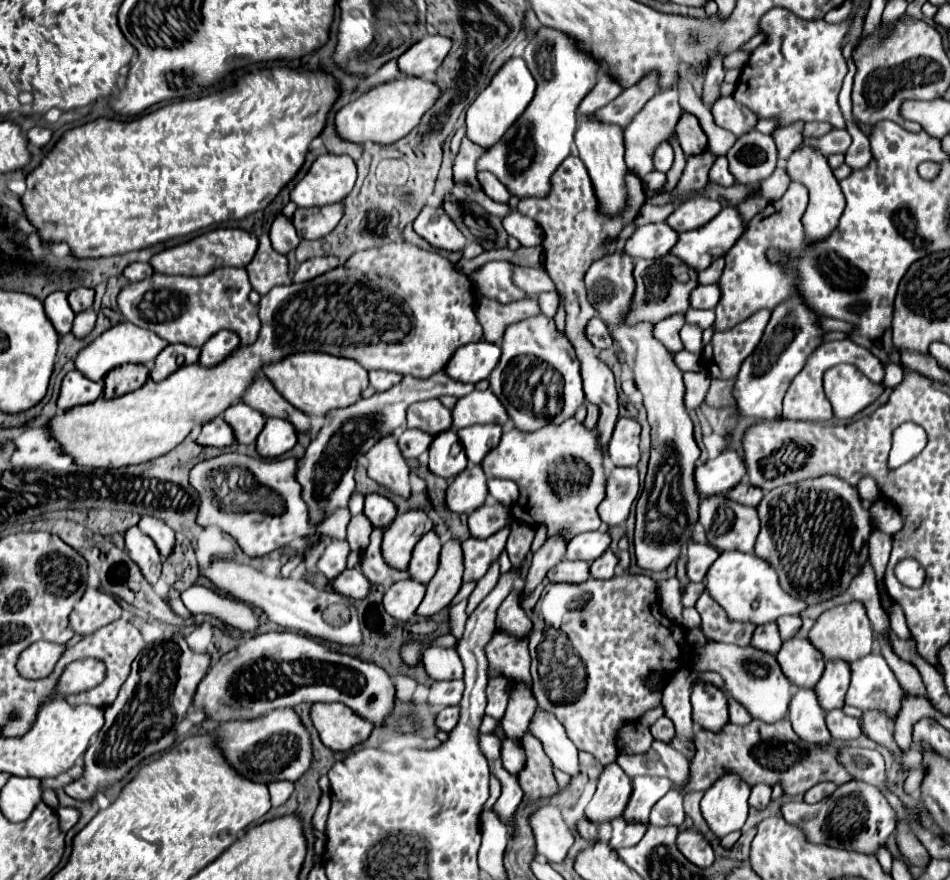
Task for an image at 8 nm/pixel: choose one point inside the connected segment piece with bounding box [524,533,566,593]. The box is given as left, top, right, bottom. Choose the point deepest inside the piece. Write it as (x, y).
(552, 552)

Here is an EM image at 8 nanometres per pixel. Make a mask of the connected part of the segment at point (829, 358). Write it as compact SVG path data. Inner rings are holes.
M830 341L830 343L822 343L820 349L816 349L816 353L812 353L812 357L808 357L804 369L794 377L792 385L788 387L786 391L786 397L784 397L784 419L792 419L792 421L798 421L798 419L818 419L818 421L828 421L834 417L834 411L832 411L832 405L830 401L826 399L824 395L824 389L822 389L822 375L834 367L834 365L840 365L840 363L850 363L850 365L856 365L860 371L864 371L864 375L872 381L872 383L882 383L884 379L884 363L874 357L870 351L862 351L856 343L852 341Z

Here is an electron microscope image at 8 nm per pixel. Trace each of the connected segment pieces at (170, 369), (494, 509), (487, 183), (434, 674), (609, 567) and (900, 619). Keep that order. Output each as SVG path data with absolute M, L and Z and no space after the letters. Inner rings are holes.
M172 343L156 357L154 369L150 371L150 379L152 381L162 381L178 369L180 357L184 359L186 365L190 365L190 363L198 361L198 355L200 355L198 347L190 347L190 345L184 345L184 343Z
M488 501L484 507L480 507L468 515L470 535L476 539L490 537L506 523L508 523L508 509L500 503L494 503L494 501Z
M480 171L480 173L478 173L478 181L480 181L480 185L482 185L482 191L484 191L490 199L500 201L500 203L508 203L508 199L510 199L508 189L506 189L504 183L498 181L496 175L492 175L492 173L488 173L488 171Z
M432 647L424 653L424 669L434 681L452 681L462 679L464 667L456 649Z
M608 549L608 553L604 553L604 557L600 557L600 561L594 561L590 567L590 575L596 579L610 579L614 577L614 569L616 569L616 555Z
M894 603L894 607L892 607L892 615L890 615L890 627L892 627L894 635L898 635L900 639L912 639L912 633L910 633L910 629L906 627L904 613L902 613L900 605L896 605L896 603Z

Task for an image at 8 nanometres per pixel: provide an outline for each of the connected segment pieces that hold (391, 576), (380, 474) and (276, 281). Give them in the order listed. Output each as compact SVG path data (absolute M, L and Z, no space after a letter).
M374 529L372 537L370 537L370 545L362 555L362 569L364 575L368 577L368 581L372 583L386 583L386 581L400 581L400 579L408 579L408 573L402 571L394 571L386 565L386 561L382 559L380 553L380 541L382 541L382 529Z
M384 437L380 439L368 453L366 453L370 465L368 465L368 477L374 479L384 489L392 491L394 495L400 495L404 499L410 497L410 469L396 445L396 437Z
M268 235L260 237L256 257L248 263L246 271L250 275L252 289L258 291L260 295L266 295L276 285L290 283L290 279L288 279L288 259L272 249Z

